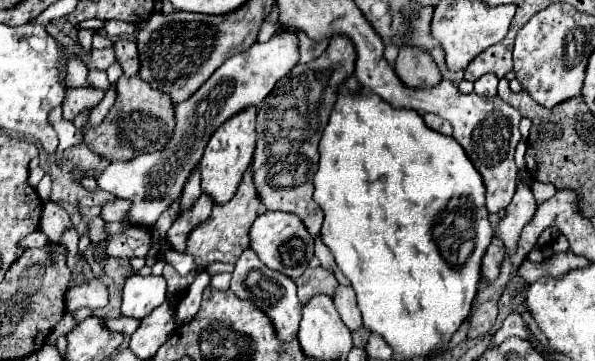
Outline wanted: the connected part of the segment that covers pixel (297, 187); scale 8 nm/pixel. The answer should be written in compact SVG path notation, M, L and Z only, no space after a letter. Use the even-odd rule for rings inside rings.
M334 35L322 57L296 65L258 105L258 139L252 159L252 179L258 199L268 211L298 215L312 237L318 237L322 227L322 211L318 211L318 205L312 199L312 177L318 167L318 141L336 103L338 85L354 71L354 63L356 51L352 41L346 35Z

